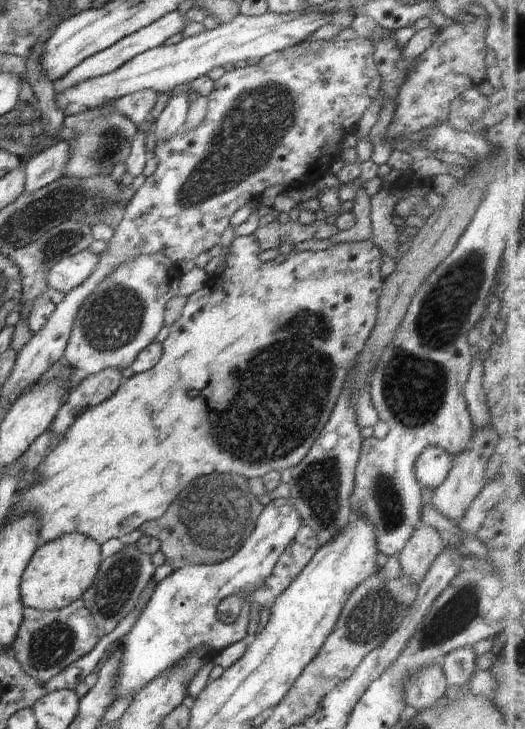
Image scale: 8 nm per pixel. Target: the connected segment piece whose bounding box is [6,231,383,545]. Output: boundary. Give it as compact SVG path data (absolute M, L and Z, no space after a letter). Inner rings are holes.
M239 232L228 247L228 253L225 255L225 269L221 275L212 275L200 290L186 298L187 303L182 309L180 318L169 326L168 337L161 343L163 354L156 366L123 380L118 390L107 401L85 410L78 418L75 418L72 426L67 430L65 438L52 444L37 468L41 476L40 484L26 490L26 493L18 494L19 501L13 505L6 517L11 517L11 514L16 511L32 513L40 523L40 545L66 533L85 534L97 545L101 545L110 539L119 539L124 534L134 532L146 521L160 518L168 510L170 503L178 498L180 490L184 490L186 480L192 482L194 478L198 478L202 474L212 474L212 472L236 475L246 480L260 478L269 472L282 473L286 468L296 466L296 463L299 463L308 454L314 441L320 436L324 425L328 422L338 397L343 391L345 381L353 372L358 355L366 346L371 335L370 331L376 322L379 296L383 285L381 278L383 252L375 245L372 237L368 240L338 243L324 251L291 251L267 262L258 259L261 251L254 234ZM168 462L178 464L178 482L180 484L172 492L172 496L170 496L170 492L166 492L162 488L162 474L164 474L164 468L168 466Z

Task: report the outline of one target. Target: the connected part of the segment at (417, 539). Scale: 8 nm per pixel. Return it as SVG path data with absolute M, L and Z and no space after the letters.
M424 524L416 529L398 555L401 574L415 585L420 584L445 546L446 542L434 527Z

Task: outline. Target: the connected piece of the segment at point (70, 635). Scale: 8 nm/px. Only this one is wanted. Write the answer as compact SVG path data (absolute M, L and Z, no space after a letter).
M82 599L60 610L41 611L24 607L22 622L10 646L22 670L41 683L48 682L64 668L86 656L99 641L92 615Z

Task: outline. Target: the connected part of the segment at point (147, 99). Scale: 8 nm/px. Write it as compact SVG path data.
M146 89L115 100L113 110L130 119L136 126L142 124L148 118L155 105L157 92Z

